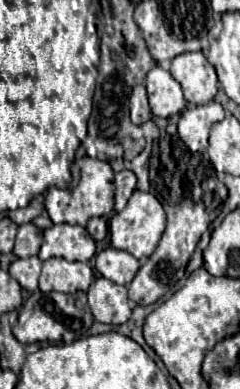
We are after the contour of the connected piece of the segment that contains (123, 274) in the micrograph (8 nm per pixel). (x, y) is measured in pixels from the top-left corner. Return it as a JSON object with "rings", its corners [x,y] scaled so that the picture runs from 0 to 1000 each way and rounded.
{"rings":[[[454,635],[404,650],[396,692],[454,722],[479,722],[496,733],[538,733],[546,712],[563,712],[579,692],[579,671],[554,656],[538,656],[529,645]]]}

